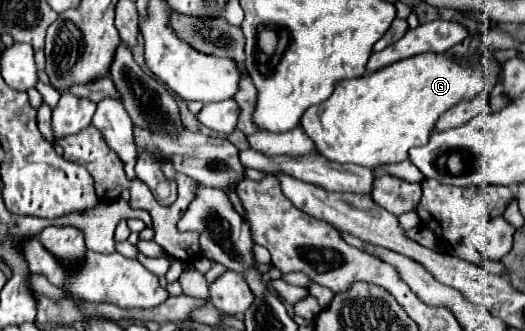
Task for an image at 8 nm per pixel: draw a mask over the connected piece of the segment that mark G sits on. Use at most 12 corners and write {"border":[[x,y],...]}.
{"border":[[436,53],[338,81],[302,129],[374,171],[426,145],[486,65]]}

